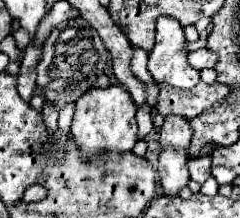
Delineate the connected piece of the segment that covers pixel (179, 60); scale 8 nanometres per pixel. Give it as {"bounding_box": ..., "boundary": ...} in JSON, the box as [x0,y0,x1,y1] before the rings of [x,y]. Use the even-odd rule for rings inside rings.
{"bounding_box":[148,18,200,90],"boundary":[[[158,18],[156,44],[148,54],[148,70],[160,86],[190,90],[200,82],[200,72],[186,62],[184,42],[184,30],[176,18]]]}

